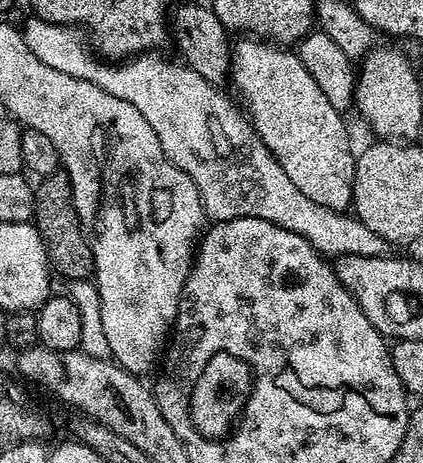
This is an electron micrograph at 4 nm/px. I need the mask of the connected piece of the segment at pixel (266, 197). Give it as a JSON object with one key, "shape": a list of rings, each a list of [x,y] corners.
{"shape":[[[30,17],[26,24],[21,24],[20,30],[28,49],[32,49],[32,53],[36,53],[36,57],[40,57],[44,65],[52,65],[52,69],[60,69],[60,73],[68,73],[68,77],[92,81],[92,85],[100,85],[104,93],[112,93],[112,97],[120,97],[128,101],[128,105],[136,105],[136,109],[140,109],[144,121],[152,125],[152,133],[160,137],[163,153],[196,185],[207,220],[223,223],[229,219],[244,217],[263,219],[304,237],[304,241],[311,243],[323,257],[376,257],[387,254],[386,242],[376,233],[372,233],[372,229],[365,227],[353,214],[333,211],[304,197],[304,193],[300,193],[300,189],[292,185],[288,173],[280,169],[280,161],[272,157],[264,141],[254,132],[254,125],[249,118],[243,112],[241,115],[222,89],[204,81],[200,73],[181,62],[173,63],[170,59],[161,59],[158,53],[143,53],[115,63],[100,61],[99,56],[88,46],[83,32],[76,27],[65,27],[63,23],[49,23],[37,17]]]}

